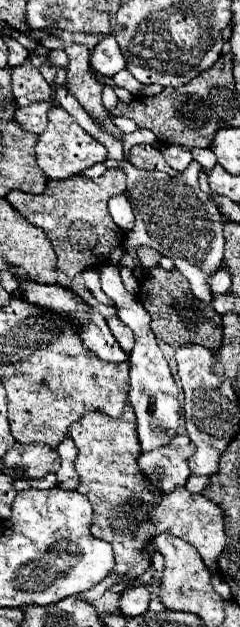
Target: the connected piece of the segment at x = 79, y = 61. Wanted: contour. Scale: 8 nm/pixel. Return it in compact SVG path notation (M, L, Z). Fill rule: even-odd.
M70 45L64 49L70 63L68 63L68 77L64 87L78 99L84 111L92 117L92 121L110 133L114 139L124 141L124 133L114 125L114 115L102 105L102 89L104 85L92 77L90 69L90 51L82 45Z

